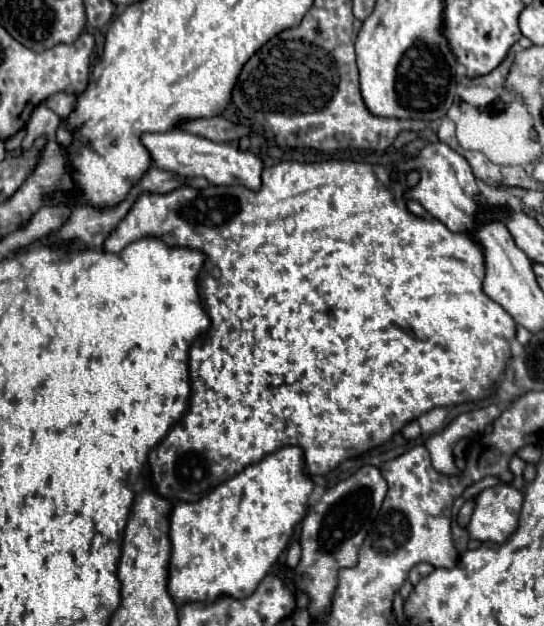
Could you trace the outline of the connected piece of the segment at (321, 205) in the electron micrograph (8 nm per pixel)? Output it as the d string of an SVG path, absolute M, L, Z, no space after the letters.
M279 162L263 170L263 186L259 192L251 192L243 186L207 186L203 190L179 186L167 194L145 192L135 198L127 216L105 238L103 250L119 254L127 244L151 236L159 236L167 246L203 252L205 264L199 274L199 292L203 308L211 318L211 328L201 334L189 350L191 404L185 416L149 454L153 490L163 498L177 498L183 502L199 500L217 484L225 482L225 478L233 478L245 466L255 464L265 454L289 444L303 450L305 472L309 476L323 476L337 468L343 460L385 444L393 434L401 432L405 424L417 420L435 406L451 406L485 398L493 392L495 382L503 374L505 360L511 356L509 340L515 336L515 322L497 302L485 296L481 288L485 276L481 246L467 234L447 230L447 226L439 220L413 216L405 206L403 186L391 180L391 170L385 166L357 162Z

